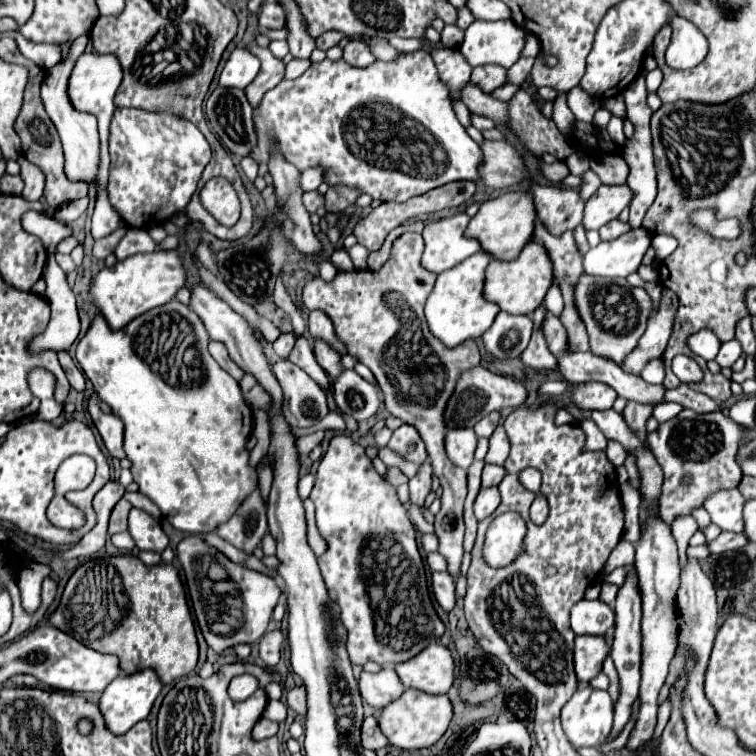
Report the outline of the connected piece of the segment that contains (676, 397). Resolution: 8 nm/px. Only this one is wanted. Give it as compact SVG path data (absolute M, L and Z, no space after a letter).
M680 385L676 389L666 391L666 401L674 401L674 403L682 405L684 409L692 409L696 413L714 413L720 409L716 401L712 401L704 393L692 391L688 385Z

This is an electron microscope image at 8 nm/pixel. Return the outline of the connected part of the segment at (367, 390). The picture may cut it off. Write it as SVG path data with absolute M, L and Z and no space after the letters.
M354 369L344 371L332 385L336 409L356 421L368 419L376 413L380 405L380 395L374 385L362 379Z

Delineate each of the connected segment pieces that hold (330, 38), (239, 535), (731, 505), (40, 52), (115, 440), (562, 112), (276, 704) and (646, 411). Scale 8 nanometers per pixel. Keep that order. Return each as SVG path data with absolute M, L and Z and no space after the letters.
M328 31L328 33L322 33L320 37L316 37L316 47L322 49L322 51L328 51L330 47L338 45L338 41L344 37L344 33L340 31Z
M256 489L242 505L240 509L230 517L230 521L226 521L224 525L220 525L220 529L216 531L222 539L230 541L236 549L252 555L254 549L260 545L264 533L268 531L268 523L266 523L266 509L260 497L260 491Z
M730 489L730 491L720 491L708 497L704 503L704 509L710 513L712 523L716 523L722 531L742 533L744 531L744 517L742 517L744 503L746 499L740 495L740 491Z
M10 31L8 33L16 43L18 49L24 57L28 57L30 61L34 61L36 65L42 67L52 67L56 63L62 61L62 53L60 53L60 45L46 45L46 43L32 43L28 39L24 39L18 31Z
M92 399L88 401L88 411L92 415L92 421L108 449L108 453L112 457L118 457L118 459L124 459L124 449L122 449L122 441L124 441L124 423L120 421L120 417L114 417L114 415L106 415L102 413L100 405L98 405L98 399Z
M560 93L560 95L556 97L552 119L554 119L554 123L558 125L558 129L562 131L562 135L568 135L568 131L570 131L570 127L572 127L572 121L574 121L574 115L572 115L572 111L570 111L568 105L566 105L566 95L564 95L564 93Z
M270 701L266 711L262 713L262 717L276 721L276 723L282 723L286 719L286 705L282 701Z
M628 401L626 409L624 409L624 421L626 425L632 429L632 433L636 433L636 437L640 439L642 447L648 449L648 439L646 439L646 421L652 415L652 405L640 405L636 401Z

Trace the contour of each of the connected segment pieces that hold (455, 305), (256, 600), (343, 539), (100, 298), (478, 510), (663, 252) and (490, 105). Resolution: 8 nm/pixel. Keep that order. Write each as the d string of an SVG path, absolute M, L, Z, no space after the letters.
M478 251L472 257L464 259L460 265L452 267L450 271L444 271L438 275L434 291L426 301L424 313L428 319L430 331L446 347L456 347L466 339L482 337L484 331L492 325L494 317L498 315L500 307L484 297L484 269L488 263L490 263L490 255L484 251Z
M200 535L184 537L176 551L186 575L194 613L208 647L220 655L240 643L256 643L266 633L272 611L282 595L278 583L268 575L228 561L220 551L206 545Z
M336 435L320 459L310 499L316 505L316 527L328 545L326 553L318 557L320 573L328 595L340 607L340 621L348 629L346 649L352 665L362 667L366 661L374 661L380 667L398 665L410 661L432 641L440 639L446 627L430 601L426 569L416 543L416 527L398 501L396 489L376 473L364 447L346 435Z
M156 249L152 253L132 255L124 261L118 261L114 267L102 269L90 287L90 301L94 307L98 307L112 329L122 329L152 307L160 307L176 299L176 293L186 287L186 281L188 271L180 253L176 249Z
M490 487L490 489L480 489L476 503L474 503L474 515L478 521L486 519L488 515L492 515L496 511L496 507L500 505L500 493L498 487Z
M654 235L652 237L652 247L656 251L656 259L658 261L664 261L674 249L676 249L676 239L670 237L670 235Z
M468 83L464 87L464 91L460 91L460 99L466 103L466 107L472 111L472 113L478 113L478 115L486 115L490 117L492 121L500 123L502 127L506 127L506 105L504 101L496 101L492 99L490 95L486 95L482 89L476 89L476 85Z

